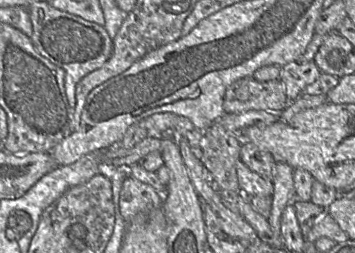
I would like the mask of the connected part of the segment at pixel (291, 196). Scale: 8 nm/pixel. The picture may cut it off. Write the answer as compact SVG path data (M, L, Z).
M277 162L271 181L274 185L272 207L267 221L276 235L280 235L281 216L285 207L296 199L294 169L285 162Z

